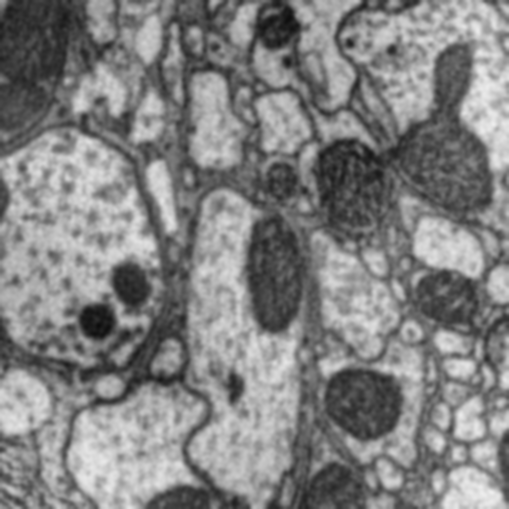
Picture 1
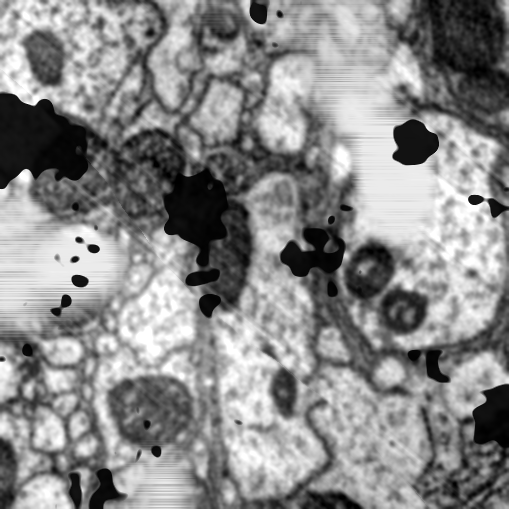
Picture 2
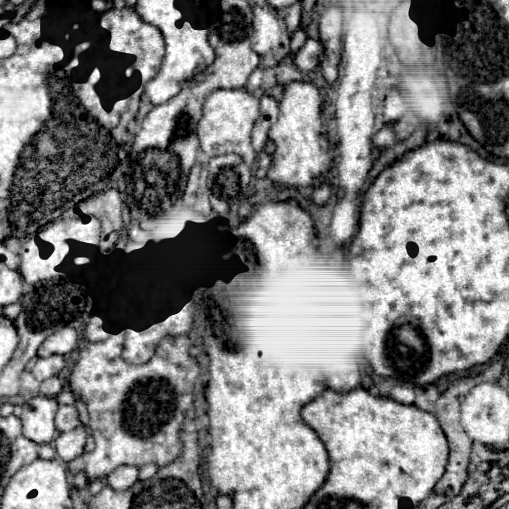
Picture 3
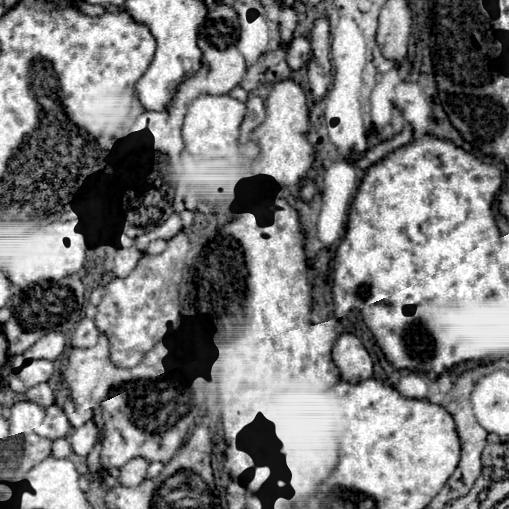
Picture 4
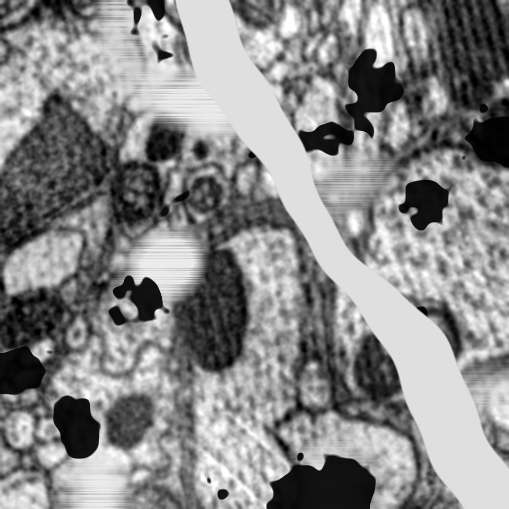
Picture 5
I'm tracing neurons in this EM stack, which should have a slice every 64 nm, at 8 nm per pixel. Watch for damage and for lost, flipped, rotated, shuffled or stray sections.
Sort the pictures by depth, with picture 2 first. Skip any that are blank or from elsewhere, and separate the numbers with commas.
2, 1, 4, 3, 5

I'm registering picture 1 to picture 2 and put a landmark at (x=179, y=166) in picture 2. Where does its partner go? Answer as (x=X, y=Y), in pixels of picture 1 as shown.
(x=320, y=176)

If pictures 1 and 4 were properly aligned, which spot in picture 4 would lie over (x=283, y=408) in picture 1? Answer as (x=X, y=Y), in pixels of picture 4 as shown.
(x=238, y=403)

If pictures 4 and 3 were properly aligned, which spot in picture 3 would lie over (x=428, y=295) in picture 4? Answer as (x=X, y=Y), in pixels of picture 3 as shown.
(x=415, y=300)

